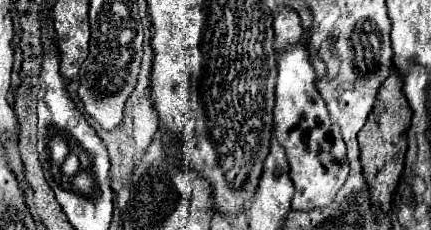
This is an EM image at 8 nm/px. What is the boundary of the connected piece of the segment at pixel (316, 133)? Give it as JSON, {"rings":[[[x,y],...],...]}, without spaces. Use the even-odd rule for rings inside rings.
{"rings":[[[301,41],[297,45],[289,45],[285,53],[279,55],[279,77],[275,87],[275,139],[285,149],[287,163],[291,167],[291,181],[295,185],[291,209],[313,211],[331,205],[349,173],[345,155],[347,149],[341,139],[339,125],[329,119],[325,101],[319,99],[319,93],[315,91],[315,71]]]}

